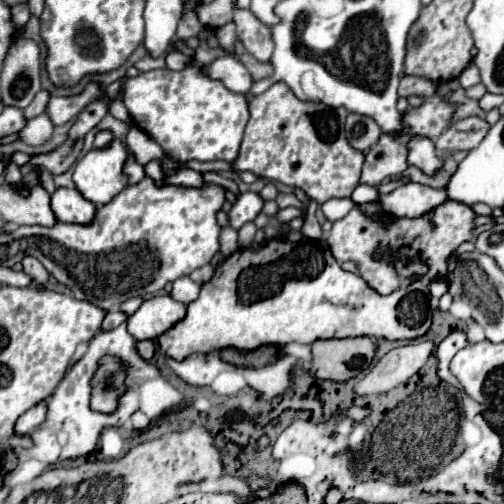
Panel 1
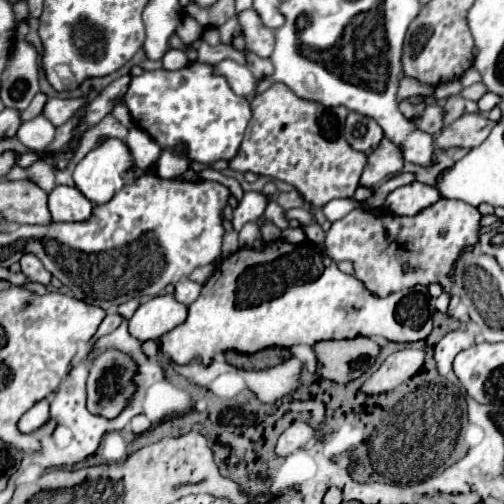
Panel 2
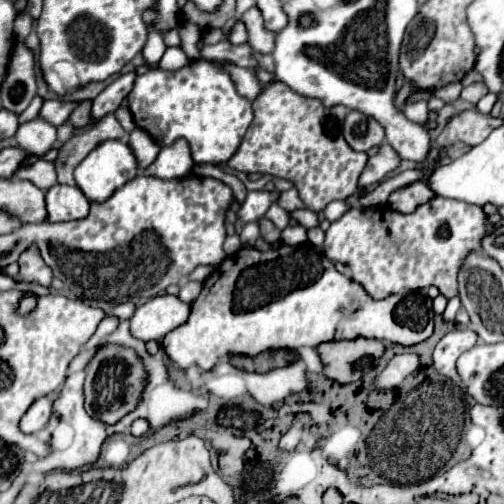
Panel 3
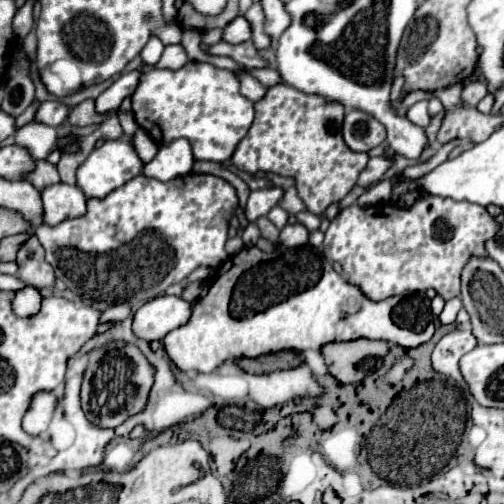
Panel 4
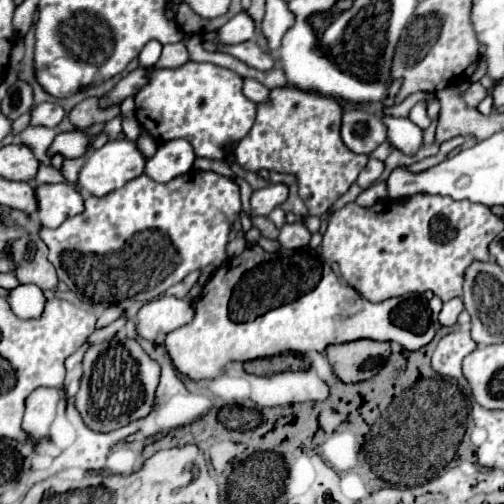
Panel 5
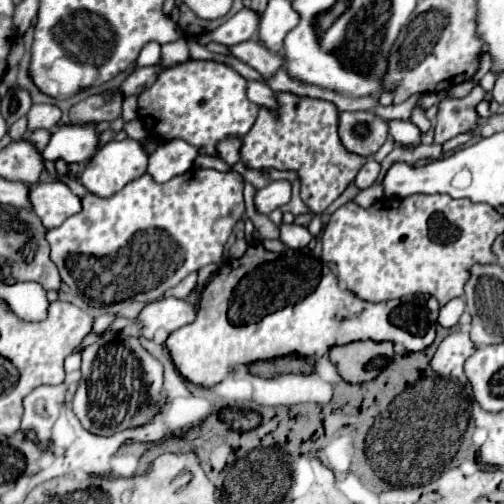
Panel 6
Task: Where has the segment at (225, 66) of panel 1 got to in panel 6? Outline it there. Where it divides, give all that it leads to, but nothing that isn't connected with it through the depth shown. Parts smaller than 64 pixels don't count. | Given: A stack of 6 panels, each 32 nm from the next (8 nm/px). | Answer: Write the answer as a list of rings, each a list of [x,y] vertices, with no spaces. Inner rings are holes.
[[[260,80],[248,82],[248,98],[250,98],[250,102],[264,106],[272,112],[278,112],[278,108],[280,108],[280,104],[276,100],[276,92],[266,82],[260,82]]]

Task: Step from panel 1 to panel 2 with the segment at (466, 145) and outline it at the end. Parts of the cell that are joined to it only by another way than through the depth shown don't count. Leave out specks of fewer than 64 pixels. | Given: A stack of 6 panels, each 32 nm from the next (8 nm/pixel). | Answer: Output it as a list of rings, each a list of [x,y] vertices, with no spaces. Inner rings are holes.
[[[462,114],[458,120],[454,120],[448,128],[440,132],[436,138],[436,148],[448,150],[452,146],[464,146],[464,148],[474,148],[482,140],[488,138],[490,130],[498,122],[486,118],[484,114]]]

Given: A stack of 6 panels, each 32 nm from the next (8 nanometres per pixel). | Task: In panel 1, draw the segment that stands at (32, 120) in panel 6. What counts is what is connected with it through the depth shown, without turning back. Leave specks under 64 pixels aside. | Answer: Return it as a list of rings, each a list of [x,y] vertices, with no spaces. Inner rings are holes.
[[[90,82],[86,86],[86,90],[78,96],[70,96],[70,98],[62,98],[62,96],[54,96],[50,98],[48,106],[46,106],[46,114],[52,120],[54,126],[62,126],[68,120],[76,118],[92,100],[96,100],[98,96],[102,96],[102,88],[94,82]]]

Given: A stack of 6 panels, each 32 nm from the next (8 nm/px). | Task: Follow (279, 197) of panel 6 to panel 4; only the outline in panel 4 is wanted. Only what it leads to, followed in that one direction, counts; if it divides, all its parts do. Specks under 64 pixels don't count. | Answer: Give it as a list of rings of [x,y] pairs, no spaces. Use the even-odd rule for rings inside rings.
[[[272,186],[272,188],[262,188],[262,190],[254,190],[248,198],[248,206],[246,206],[246,218],[250,222],[254,222],[260,216],[266,216],[276,204],[280,204],[284,198],[284,188]]]

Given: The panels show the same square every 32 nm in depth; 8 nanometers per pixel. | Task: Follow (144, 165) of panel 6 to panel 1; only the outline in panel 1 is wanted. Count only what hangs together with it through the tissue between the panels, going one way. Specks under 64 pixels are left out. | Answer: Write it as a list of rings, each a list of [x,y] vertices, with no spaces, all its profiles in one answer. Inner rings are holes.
[[[116,138],[112,140],[108,146],[104,148],[94,148],[90,150],[74,168],[74,184],[80,190],[80,194],[94,202],[96,206],[108,204],[126,184],[128,184],[128,176],[124,174],[124,164],[128,160],[128,148]]]

